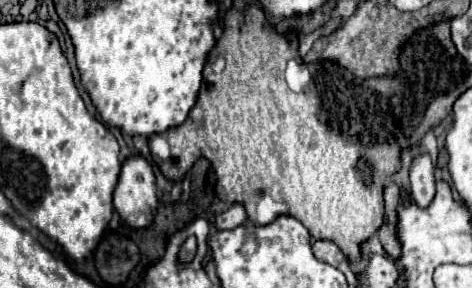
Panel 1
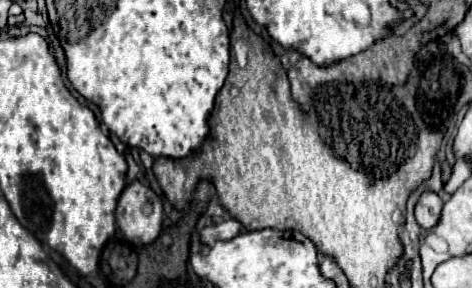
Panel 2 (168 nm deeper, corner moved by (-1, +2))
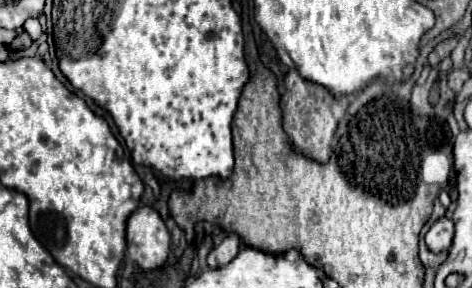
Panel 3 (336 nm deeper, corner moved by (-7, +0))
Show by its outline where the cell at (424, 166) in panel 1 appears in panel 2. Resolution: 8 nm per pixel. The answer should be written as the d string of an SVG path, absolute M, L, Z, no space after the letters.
M423 193L417 207L415 207L415 217L421 229L429 231L439 223L441 217L441 209L443 209L443 201L439 199L439 195L435 193Z

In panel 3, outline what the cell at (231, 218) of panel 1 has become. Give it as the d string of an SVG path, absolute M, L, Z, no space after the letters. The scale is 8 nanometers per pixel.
M235 233L227 235L219 245L215 245L209 251L209 255L207 255L209 267L221 267L223 263L229 263L237 255L239 247L241 247L241 239Z

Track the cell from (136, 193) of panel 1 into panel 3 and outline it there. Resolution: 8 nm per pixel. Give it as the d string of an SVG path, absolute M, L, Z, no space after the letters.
M137 207L127 221L127 255L145 271L167 261L171 235L161 215L149 207Z

